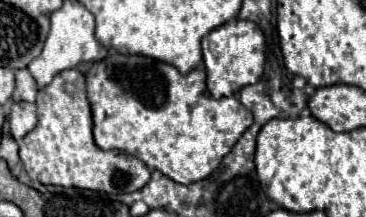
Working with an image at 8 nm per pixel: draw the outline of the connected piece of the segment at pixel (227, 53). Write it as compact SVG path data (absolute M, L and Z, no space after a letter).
M231 19L225 25L213 29L207 37L209 37L209 47L211 47L213 57L217 59L217 63L221 63L227 69L227 73L231 77L229 85L227 85L227 81L209 85L211 95L215 99L219 99L223 95L235 95L241 87L253 85L261 79L263 67L265 67L265 37L263 37L263 31L253 21Z

